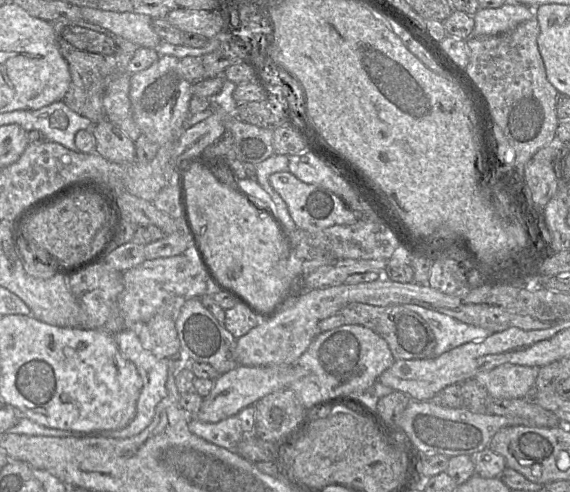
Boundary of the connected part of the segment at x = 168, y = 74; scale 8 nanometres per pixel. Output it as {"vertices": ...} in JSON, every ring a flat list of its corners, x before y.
{"vertices":[[161,55,149,68,137,72,130,79,130,102,133,119,141,133,159,146,175,136,181,137,189,117,189,105,193,84,179,73,181,59,171,55]]}

